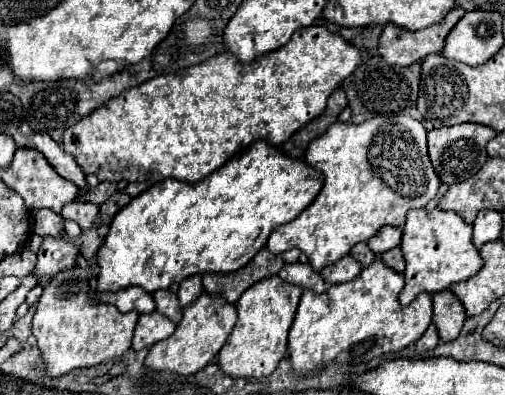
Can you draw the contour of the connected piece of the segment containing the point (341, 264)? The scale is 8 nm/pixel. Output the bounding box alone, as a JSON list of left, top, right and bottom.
[321,256,361,284]

